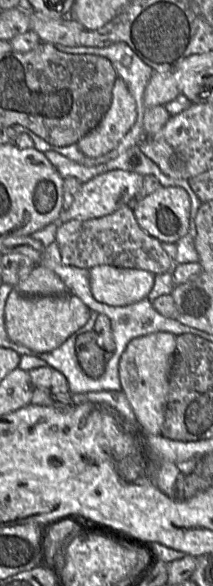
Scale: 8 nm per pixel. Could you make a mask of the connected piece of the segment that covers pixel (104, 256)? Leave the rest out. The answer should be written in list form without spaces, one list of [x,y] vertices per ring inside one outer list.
[[[124,205],[103,217],[59,223],[55,242],[64,264],[88,270],[97,265],[110,265],[141,269],[159,275],[171,271],[175,265],[174,260],[164,250],[163,244],[140,227],[134,210],[129,205]]]

